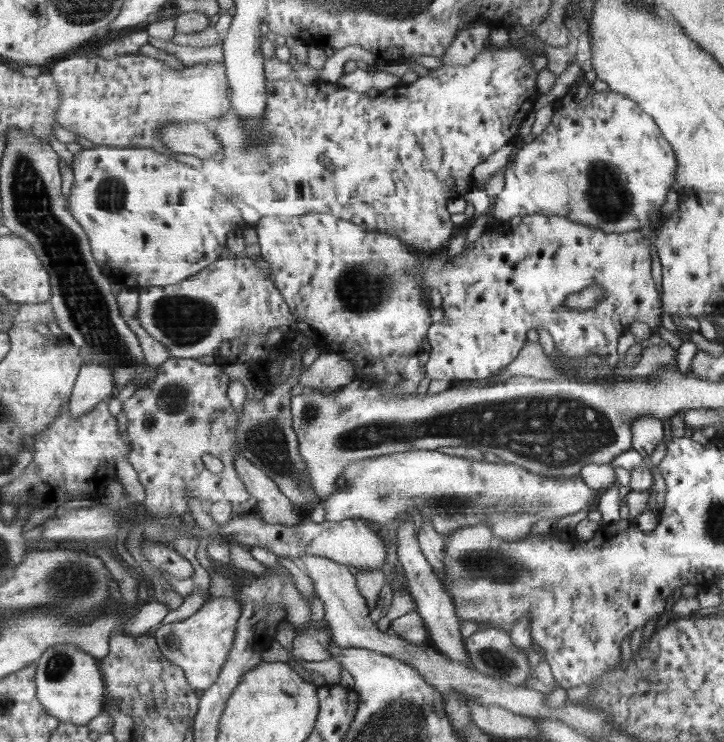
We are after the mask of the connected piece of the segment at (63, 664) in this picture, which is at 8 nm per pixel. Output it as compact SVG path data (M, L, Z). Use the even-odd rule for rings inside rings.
M69 644L50 646L37 662L36 681L41 704L62 722L86 725L106 708L106 684L100 661Z

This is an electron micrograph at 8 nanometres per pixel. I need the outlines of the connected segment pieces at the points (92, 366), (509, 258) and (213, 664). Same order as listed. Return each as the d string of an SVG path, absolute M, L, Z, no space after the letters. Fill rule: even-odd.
M87 361L80 370L70 407L72 415L80 417L93 410L100 402L117 393L113 368L97 361Z
M546 214L522 217L518 226L508 230L503 230L503 223L497 219L480 238L465 246L463 252L451 261L446 259L446 255L440 255L439 258L429 257L418 262L418 275L425 282L426 292L440 290L441 308L446 318L446 323L434 323L428 332L426 344L431 353L426 362L427 377L454 384L497 376L519 356L529 330L547 329L555 339L558 354L572 359L600 354L612 367L617 366L619 360L619 338L633 322L645 322L652 333L657 332L664 308L651 270L651 248L640 231L607 234L567 217ZM592 284L599 284L605 290L605 298L600 303L586 311L565 307L569 294L581 292Z
M210 598L193 616L160 625L152 633L155 634L163 654L173 664L183 668L191 686L195 690L206 691L213 683L217 683L229 653L234 648L243 610L244 607L236 598Z

